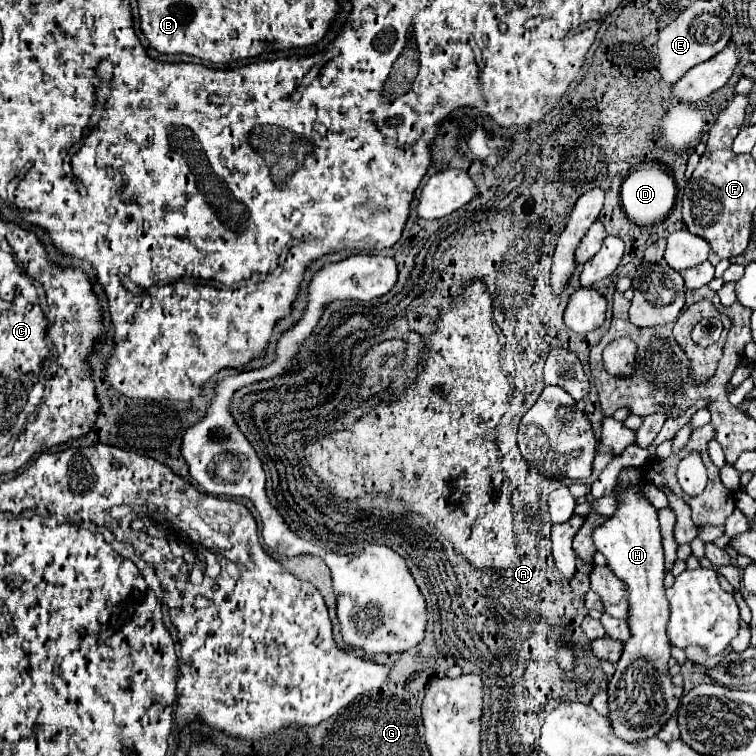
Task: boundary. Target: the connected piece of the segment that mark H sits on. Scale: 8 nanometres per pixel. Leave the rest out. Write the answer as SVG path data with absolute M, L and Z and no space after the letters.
M620 481L614 487L616 495L616 513L608 517L602 525L594 529L594 545L596 549L606 557L608 567L614 571L618 579L622 579L628 587L628 627L630 627L630 639L624 643L622 657L616 663L616 673L610 679L608 685L608 707L610 707L610 723L614 733L624 741L640 741L654 737L666 721L672 717L672 713L680 705L682 689L674 687L670 683L668 673L668 659L670 659L670 643L666 635L666 621L668 621L668 601L664 595L664 551L662 551L662 537L660 537L660 525L656 507L642 495L642 491L636 485L620 489Z

